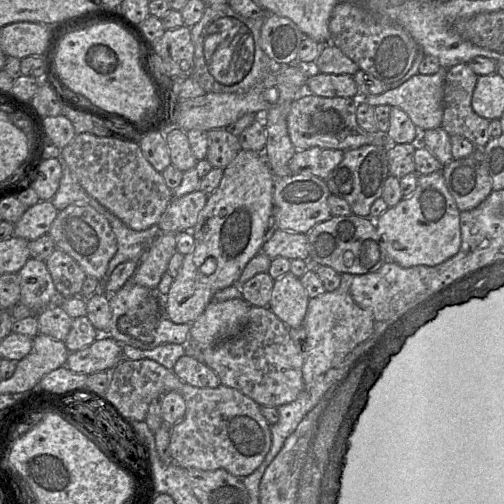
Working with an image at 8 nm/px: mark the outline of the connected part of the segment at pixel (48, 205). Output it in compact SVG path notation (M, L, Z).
M40 200L38 203L26 207L26 210L14 224L13 235L28 241L39 238L48 233L58 210L51 200Z

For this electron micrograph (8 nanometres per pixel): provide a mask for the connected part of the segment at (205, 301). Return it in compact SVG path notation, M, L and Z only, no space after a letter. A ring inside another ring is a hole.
M242 149L234 160L223 169L218 188L208 195L204 208L192 229L194 249L184 256L182 266L174 278L163 301L164 315L175 324L191 324L205 310L218 291L236 285L247 263L259 252L263 244L277 229L274 219L274 177L263 153Z

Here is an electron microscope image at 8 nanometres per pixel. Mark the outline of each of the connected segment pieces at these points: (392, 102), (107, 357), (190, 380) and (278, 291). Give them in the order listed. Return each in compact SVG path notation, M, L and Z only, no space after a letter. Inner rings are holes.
M447 69L432 75L416 74L400 86L359 100L376 107L395 106L403 110L422 131L439 128L443 116L443 88Z
M101 335L88 347L70 352L65 366L87 375L111 370L122 358L122 346L109 335Z
M182 355L172 370L181 381L194 387L215 388L221 384L210 367L190 355Z
M291 273L274 281L269 309L288 327L301 327L309 302L309 297L301 282Z

